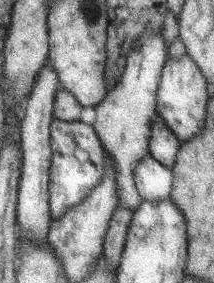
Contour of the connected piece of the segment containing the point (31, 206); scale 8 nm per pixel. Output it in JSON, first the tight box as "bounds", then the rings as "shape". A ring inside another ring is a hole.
{"bounds":[19,62,62,243],"shape":[[[48,62],[46,68],[38,75],[30,97],[25,103],[26,117],[21,123],[23,145],[23,178],[19,197],[19,223],[21,239],[33,239],[33,243],[47,243],[55,221],[52,215],[51,181],[53,170],[53,123],[57,120],[57,97],[62,88],[60,72]]]}

